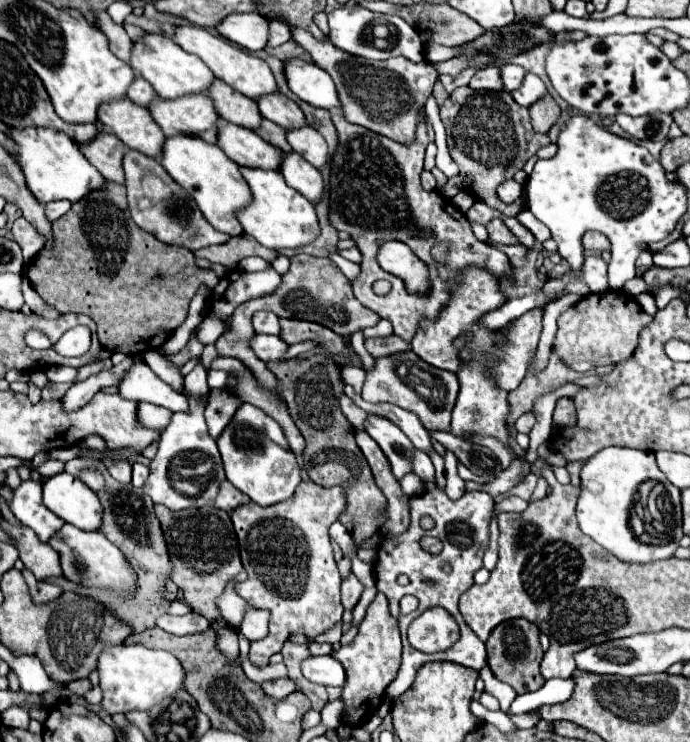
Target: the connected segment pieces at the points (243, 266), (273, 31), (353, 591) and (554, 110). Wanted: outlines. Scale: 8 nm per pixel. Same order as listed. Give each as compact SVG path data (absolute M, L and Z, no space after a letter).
M248 257L240 261L239 268L242 271L257 272L266 269L270 265L269 262L260 257Z
M272 21L272 23L270 23L268 47L278 47L278 45L286 43L290 37L292 37L292 33L290 33L288 25L284 25L284 23L278 23L278 21Z
M350 575L348 579L344 579L342 581L342 607L348 609L348 611L352 611L354 605L358 603L362 591L364 591L364 587L360 585L360 581L354 575Z
M546 95L544 99L536 101L530 107L530 119L532 119L532 127L538 133L548 133L550 127L560 119L560 107L550 95Z

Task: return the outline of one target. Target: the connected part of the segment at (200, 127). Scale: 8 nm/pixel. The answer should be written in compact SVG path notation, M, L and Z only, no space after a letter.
M186 95L178 99L156 97L148 109L166 137L192 135L202 137L206 143L216 143L216 121L220 115L208 95Z

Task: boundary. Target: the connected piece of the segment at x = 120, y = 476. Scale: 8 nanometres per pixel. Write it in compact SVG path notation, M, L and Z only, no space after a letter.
M126 461L112 463L112 465L108 467L108 471L110 471L110 475L112 475L116 481L120 481L120 483L130 483L130 481L132 481L132 467L130 467L130 463L126 463Z

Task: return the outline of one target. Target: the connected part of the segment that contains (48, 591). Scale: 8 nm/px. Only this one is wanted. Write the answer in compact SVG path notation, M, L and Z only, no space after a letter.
M22 569L22 575L24 575L26 583L28 583L28 589L30 589L30 595L32 595L34 603L50 603L50 601L60 597L62 589L58 585L52 585L52 583L46 583L46 581L38 581L28 569Z

